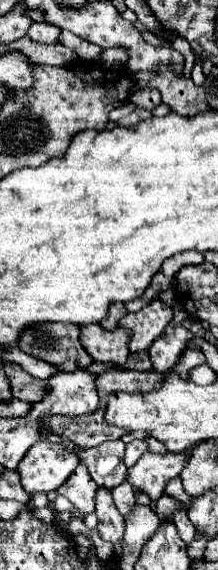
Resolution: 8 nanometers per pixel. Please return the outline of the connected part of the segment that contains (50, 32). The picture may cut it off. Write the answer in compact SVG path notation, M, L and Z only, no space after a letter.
M33 22L27 36L35 42L41 42L41 44L57 44L59 42L59 34L61 30L51 26L51 24L43 24L43 22Z

